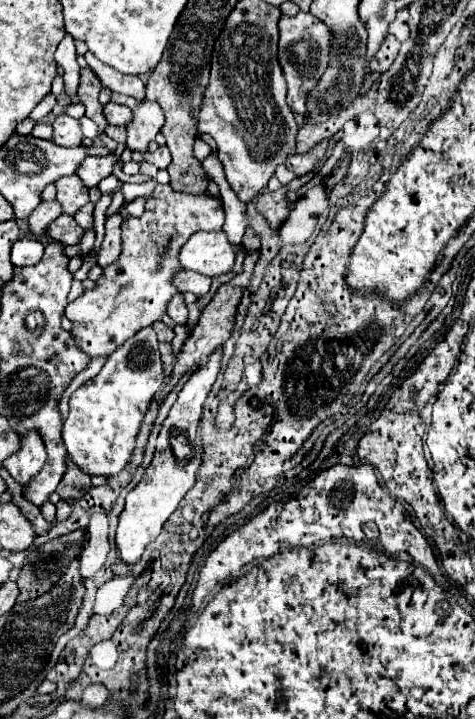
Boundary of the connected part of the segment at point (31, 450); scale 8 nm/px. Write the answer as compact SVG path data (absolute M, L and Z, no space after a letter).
M28 432L26 438L22 438L22 448L10 456L4 466L10 472L10 476L22 486L26 488L26 484L30 484L30 480L42 470L42 466L46 464L46 450L44 450L44 442L36 432Z

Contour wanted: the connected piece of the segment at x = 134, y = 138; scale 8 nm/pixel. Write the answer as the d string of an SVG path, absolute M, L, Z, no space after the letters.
M142 102L134 110L134 120L126 126L126 132L128 132L126 146L128 146L128 150L146 154L148 144L156 138L162 124L164 124L162 108L158 108L156 102Z

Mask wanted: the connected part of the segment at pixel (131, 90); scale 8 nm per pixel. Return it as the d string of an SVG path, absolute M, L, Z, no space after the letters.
M86 52L86 62L88 66L96 72L96 76L100 78L102 86L110 88L112 92L120 92L120 94L128 94L136 100L144 100L144 90L146 90L146 84L142 82L142 78L138 76L128 76L128 74L122 74L122 72L116 72L114 68L102 64L92 52Z

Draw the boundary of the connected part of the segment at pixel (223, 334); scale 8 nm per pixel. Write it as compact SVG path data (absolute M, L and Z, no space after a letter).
M256 250L256 252L252 252L252 254L248 254L246 256L246 260L244 260L244 270L242 270L242 274L238 274L236 278L232 278L230 282L226 282L226 284L222 284L220 286L220 290L216 292L216 296L212 298L212 302L202 310L202 314L200 314L200 320L198 320L198 324L196 324L196 328L192 330L192 336L186 340L186 344L184 344L184 350L178 354L178 362L176 362L176 366L174 366L174 372L172 372L172 380L168 382L168 386L164 388L164 392L162 392L162 398L176 386L176 382L192 368L192 366L198 366L198 364L202 364L216 348L220 348L228 338L230 338L230 334L232 334L232 330L234 330L234 322L236 322L236 316L238 316L238 304L240 304L240 300L242 300L242 296L244 296L244 292L246 292L246 288L248 288L248 284L250 284L250 278L252 278L252 272L254 272L254 266L256 266L256 262L258 262L258 256L260 256L260 250Z

